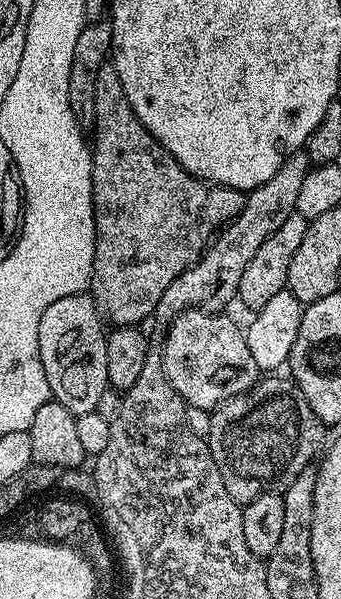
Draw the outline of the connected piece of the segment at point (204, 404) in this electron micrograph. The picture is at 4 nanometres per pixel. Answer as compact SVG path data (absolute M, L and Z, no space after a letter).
M189 308L176 316L167 326L166 332L169 333L165 336L165 344L160 345L163 371L167 374L167 382L175 386L175 390L185 399L189 408L218 408L224 400L243 394L259 379L255 358L251 358L251 350L247 350L242 325L237 325L231 317L225 315L229 314L202 312L200 308Z

